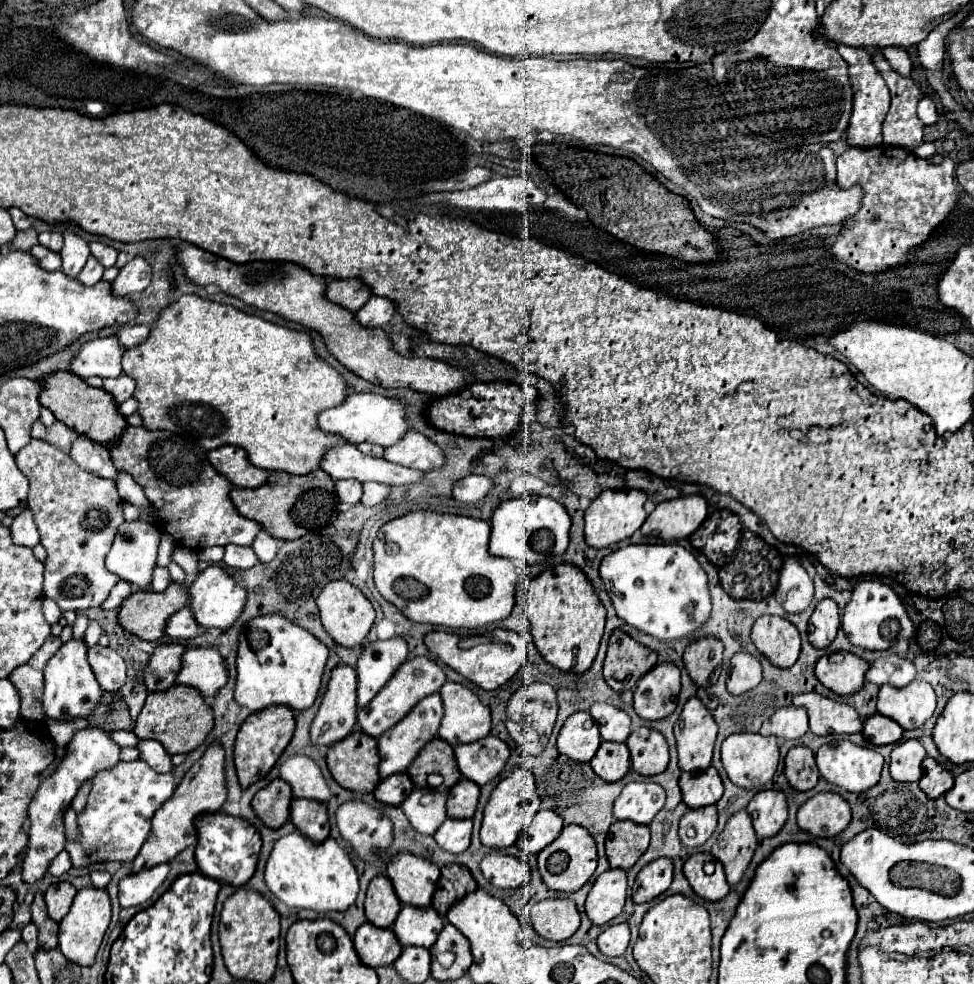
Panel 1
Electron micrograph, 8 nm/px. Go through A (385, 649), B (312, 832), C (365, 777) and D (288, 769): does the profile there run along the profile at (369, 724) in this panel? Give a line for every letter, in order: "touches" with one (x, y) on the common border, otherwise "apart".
A: touches (384, 686)
B: apart
C: touches (368, 735)
D: apart

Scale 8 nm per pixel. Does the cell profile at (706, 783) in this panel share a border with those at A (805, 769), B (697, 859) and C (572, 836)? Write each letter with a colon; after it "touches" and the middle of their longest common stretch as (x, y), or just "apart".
A: apart
B: apart
C: apart

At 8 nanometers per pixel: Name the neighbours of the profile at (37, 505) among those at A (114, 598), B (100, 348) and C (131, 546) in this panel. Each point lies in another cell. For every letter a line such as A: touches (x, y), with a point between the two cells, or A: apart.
A: touches (109, 593)
B: apart
C: touches (109, 551)

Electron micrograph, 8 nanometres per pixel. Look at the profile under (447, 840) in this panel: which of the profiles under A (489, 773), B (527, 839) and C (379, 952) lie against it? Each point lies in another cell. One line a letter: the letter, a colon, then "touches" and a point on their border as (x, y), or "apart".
A: apart
B: apart
C: apart

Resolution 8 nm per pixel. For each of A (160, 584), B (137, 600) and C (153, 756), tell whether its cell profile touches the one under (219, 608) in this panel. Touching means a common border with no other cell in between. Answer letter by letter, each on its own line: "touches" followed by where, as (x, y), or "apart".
A: apart
B: touches (188, 595)
C: apart

